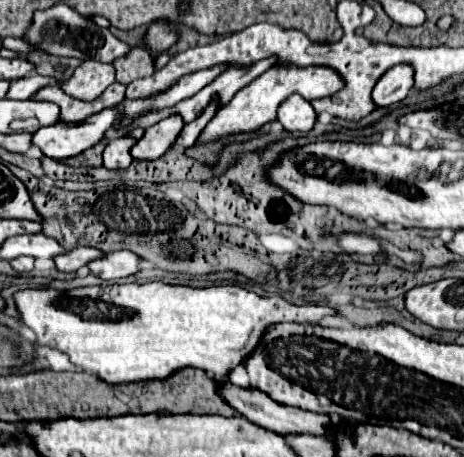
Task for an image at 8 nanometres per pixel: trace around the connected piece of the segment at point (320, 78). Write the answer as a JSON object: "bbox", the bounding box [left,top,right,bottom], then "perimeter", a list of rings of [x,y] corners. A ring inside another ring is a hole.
{"bbox":[198,65,344,145],"perimeter":[[[274,65],[266,73],[262,73],[258,79],[254,79],[250,85],[246,85],[242,91],[238,91],[228,105],[216,111],[216,115],[208,121],[208,125],[200,133],[198,145],[206,145],[234,133],[258,131],[262,125],[276,119],[276,111],[280,103],[286,101],[286,97],[290,97],[292,93],[298,93],[304,99],[312,101],[312,99],[334,95],[338,89],[342,89],[342,85],[344,85],[342,77],[338,77],[338,73],[332,71],[330,67],[286,67],[286,65],[276,67]]]}

